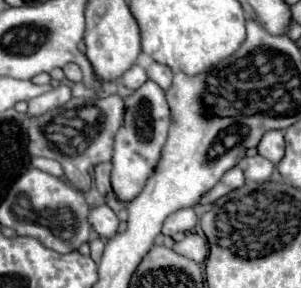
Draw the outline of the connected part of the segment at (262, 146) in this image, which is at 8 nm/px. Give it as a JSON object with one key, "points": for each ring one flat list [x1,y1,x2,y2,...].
{"points":[[271,130,269,134,265,134,261,138,257,150,269,162,273,162,273,164,281,162,281,158,285,156,285,138,283,138,283,132,281,130]]}

